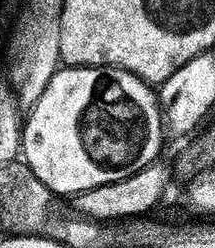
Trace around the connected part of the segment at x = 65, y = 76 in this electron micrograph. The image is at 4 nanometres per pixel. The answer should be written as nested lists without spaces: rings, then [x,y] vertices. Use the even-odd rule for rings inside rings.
[[[101,67],[58,69],[55,77],[51,77],[51,85],[47,85],[43,97],[39,97],[37,104],[28,112],[29,117],[27,115],[24,120],[21,136],[23,162],[35,173],[35,177],[39,177],[39,181],[43,181],[43,185],[47,185],[47,189],[51,189],[54,196],[78,197],[113,183],[113,175],[109,175],[109,171],[101,171],[101,167],[93,167],[93,159],[85,155],[80,133],[63,137],[72,129],[80,130],[81,122],[86,122],[85,103],[89,103],[89,95],[93,95],[93,87],[97,87],[97,83],[109,83],[109,91],[113,91],[109,99],[121,99],[121,87],[125,87],[125,83],[121,83],[121,71],[109,79],[109,75],[101,75]]]

